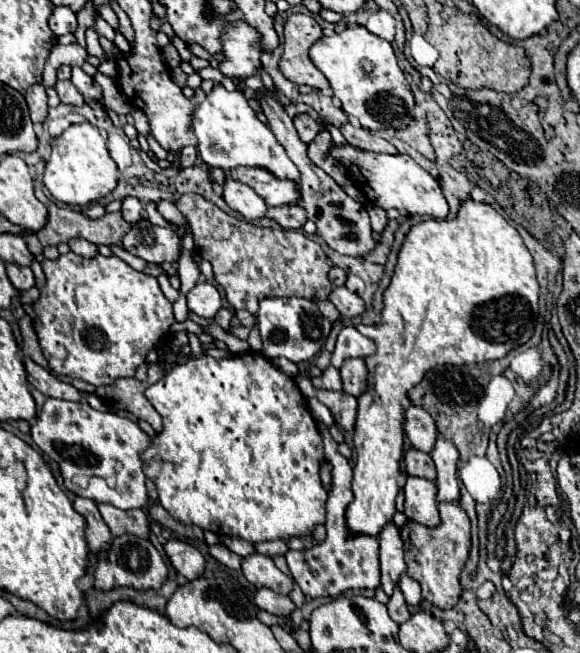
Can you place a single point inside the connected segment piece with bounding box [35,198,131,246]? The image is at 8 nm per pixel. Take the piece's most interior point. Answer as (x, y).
(63, 224)

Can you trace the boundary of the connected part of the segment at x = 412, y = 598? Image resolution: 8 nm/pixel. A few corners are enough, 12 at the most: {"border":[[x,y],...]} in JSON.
{"border":[[403,574],[399,588],[409,606],[421,602],[421,586],[409,574]]}

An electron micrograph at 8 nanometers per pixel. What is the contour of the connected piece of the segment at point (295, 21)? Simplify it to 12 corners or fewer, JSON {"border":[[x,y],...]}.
{"border":[[313,16],[285,22],[279,68],[293,84],[329,88],[309,48],[323,36]]}

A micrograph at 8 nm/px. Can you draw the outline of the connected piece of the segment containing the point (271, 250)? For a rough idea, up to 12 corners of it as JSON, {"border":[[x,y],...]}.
{"border":[[199,194],[175,202],[235,310],[327,300],[331,264],[297,230]]}

